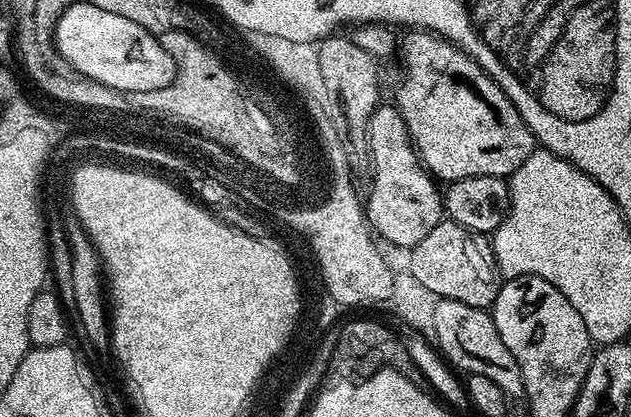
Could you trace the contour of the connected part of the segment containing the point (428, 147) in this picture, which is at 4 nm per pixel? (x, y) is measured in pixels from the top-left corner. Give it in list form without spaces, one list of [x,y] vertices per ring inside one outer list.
[[[410,30],[405,35],[400,40],[403,76],[398,84],[396,107],[404,118],[423,168],[438,182],[477,176],[513,176],[514,171],[535,152],[536,141],[504,90],[500,90],[497,82],[483,72],[482,67],[469,54],[443,36],[435,36],[425,30]]]

